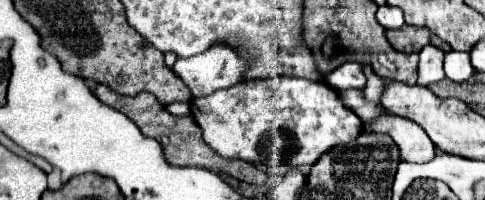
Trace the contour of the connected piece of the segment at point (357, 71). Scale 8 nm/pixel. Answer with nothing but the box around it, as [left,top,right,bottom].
[328,61,366,89]

